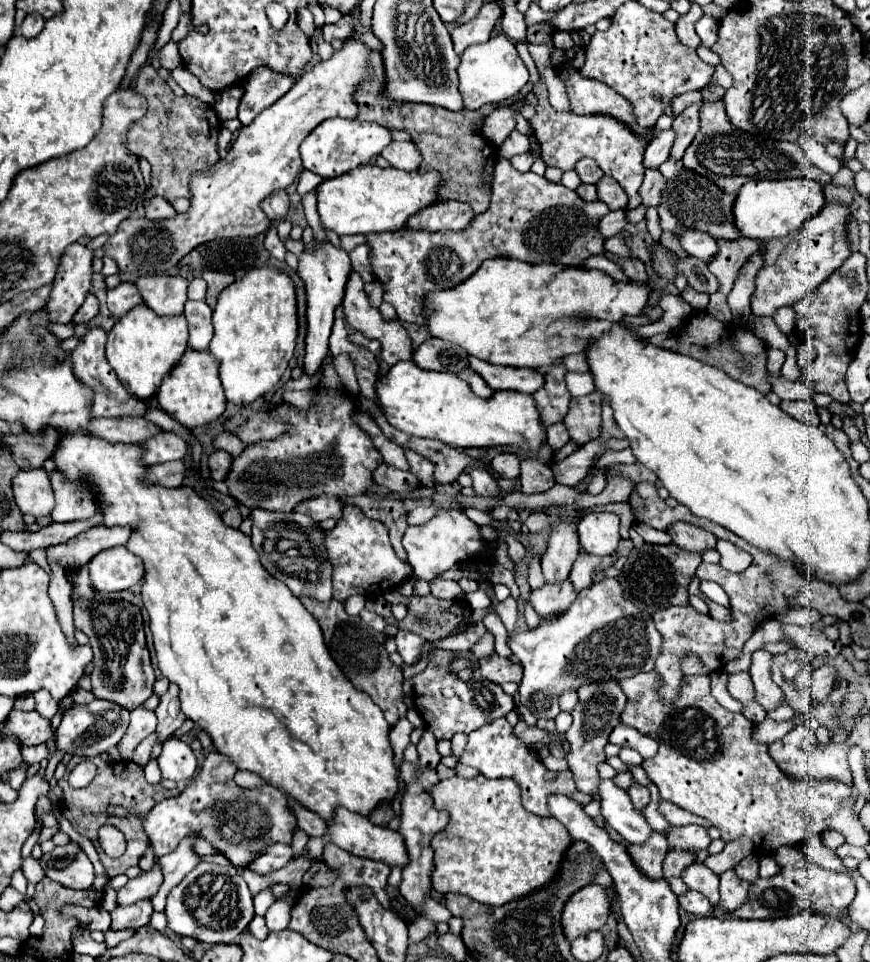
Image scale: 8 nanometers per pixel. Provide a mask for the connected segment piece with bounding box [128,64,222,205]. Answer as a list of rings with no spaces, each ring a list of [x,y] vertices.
[[[144,64],[140,68],[134,90],[148,100],[146,116],[128,130],[130,152],[146,158],[152,166],[152,185],[146,193],[143,205],[154,195],[162,196],[168,202],[176,198],[188,198],[192,174],[204,172],[218,162],[216,140],[222,124],[212,106],[200,102],[198,98],[176,98],[166,80],[162,80],[150,64]]]

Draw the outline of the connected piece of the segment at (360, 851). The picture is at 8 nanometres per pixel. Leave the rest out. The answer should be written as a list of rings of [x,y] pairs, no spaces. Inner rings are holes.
[[[338,808],[334,810],[334,818],[328,822],[326,834],[320,838],[310,838],[306,844],[306,850],[312,858],[318,858],[326,846],[326,842],[334,842],[338,848],[354,854],[354,856],[364,856],[364,858],[372,858],[378,862],[384,862],[388,866],[406,866],[408,862],[408,854],[406,854],[406,846],[404,846],[404,838],[390,830],[390,828],[382,828],[382,826],[374,826],[368,818],[362,818],[362,814],[354,814],[346,808]]]

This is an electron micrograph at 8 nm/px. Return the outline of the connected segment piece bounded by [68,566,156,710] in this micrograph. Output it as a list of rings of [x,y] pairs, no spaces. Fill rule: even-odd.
[[[80,566],[68,572],[72,582],[72,604],[74,604],[74,626],[88,634],[94,650],[92,694],[96,698],[112,698],[126,710],[138,708],[146,698],[154,694],[154,670],[150,664],[150,652],[146,648],[144,626],[140,610],[124,600],[102,598],[90,584],[88,568]]]

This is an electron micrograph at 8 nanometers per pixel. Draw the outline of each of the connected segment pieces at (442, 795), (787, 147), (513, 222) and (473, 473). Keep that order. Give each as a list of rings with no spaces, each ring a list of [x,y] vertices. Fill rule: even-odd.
[[[478,774],[472,780],[464,780],[452,776],[440,780],[430,790],[430,796],[434,808],[444,810],[450,816],[446,828],[432,838],[432,848],[436,852],[436,870],[432,872],[432,886],[438,894],[458,892],[488,906],[502,906],[510,900],[518,900],[552,880],[562,860],[562,854],[572,840],[570,834],[566,834],[566,828],[556,818],[536,816],[520,804],[520,790],[512,778],[490,780]]]
[[[704,100],[700,110],[700,132],[694,138],[694,142],[686,148],[682,156],[684,168],[702,174],[704,178],[710,178],[710,182],[718,184],[720,190],[726,190],[730,194],[736,194],[740,186],[748,180],[782,180],[782,178],[812,178],[820,184],[830,182],[830,174],[816,168],[804,154],[802,146],[796,142],[772,142],[762,140],[758,136],[746,134],[734,126],[730,126],[726,112],[724,112],[724,100]]]
[[[498,158],[494,168],[494,182],[492,182],[492,202],[484,214],[476,214],[470,220],[466,230],[444,230],[444,232],[414,232],[404,230],[398,232],[382,232],[382,234],[368,234],[368,244],[374,254],[372,272],[384,284],[384,302],[390,302],[400,320],[422,324],[422,298],[428,290],[444,290],[464,282],[472,276],[480,264],[488,258],[516,258],[528,264],[560,264],[560,266],[582,266],[586,258],[604,254],[604,238],[598,234],[598,222],[610,208],[604,202],[586,202],[578,198],[578,194],[562,184],[554,184],[544,176],[534,172],[518,172],[510,166],[506,158]],[[452,252],[458,256],[460,262],[452,262]]]
[[[472,468],[468,474],[470,474],[470,478],[472,478],[472,488],[474,488],[476,494],[480,494],[480,496],[492,496],[492,494],[498,492],[496,480],[494,480],[486,470]]]

